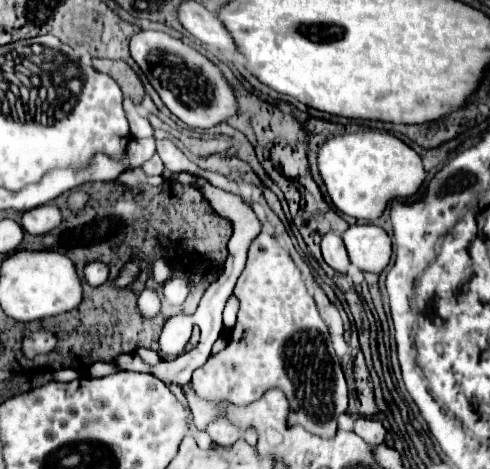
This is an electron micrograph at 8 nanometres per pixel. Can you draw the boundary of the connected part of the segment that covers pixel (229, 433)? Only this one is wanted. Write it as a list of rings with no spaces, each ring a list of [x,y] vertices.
[[[220,418],[220,420],[214,420],[206,432],[212,436],[212,442],[220,444],[220,446],[232,446],[236,440],[238,440],[238,430],[234,428],[234,424],[230,424],[228,420]]]

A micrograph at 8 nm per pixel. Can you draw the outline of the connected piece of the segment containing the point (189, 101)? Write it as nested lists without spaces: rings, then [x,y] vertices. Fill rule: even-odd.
[[[140,30],[130,40],[130,54],[146,74],[166,108],[190,128],[212,128],[238,112],[234,88],[220,68],[190,44],[156,30]]]

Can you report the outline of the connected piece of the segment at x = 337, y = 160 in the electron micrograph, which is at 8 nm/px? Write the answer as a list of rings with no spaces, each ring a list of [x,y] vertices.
[[[356,132],[334,136],[318,152],[318,168],[334,206],[356,218],[376,220],[392,200],[412,198],[426,180],[422,158],[402,140],[388,132]]]

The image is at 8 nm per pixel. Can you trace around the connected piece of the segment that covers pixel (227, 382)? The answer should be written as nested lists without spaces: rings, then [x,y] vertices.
[[[264,230],[254,238],[248,252],[246,268],[236,282],[234,294],[240,300],[236,326],[228,334],[228,346],[218,354],[212,354],[208,362],[193,373],[191,381],[194,382],[196,392],[208,400],[250,404],[258,400],[266,390],[280,388],[290,404],[290,424],[300,424],[316,436],[332,438],[336,434],[338,416],[348,408],[346,380],[334,354],[328,328],[316,310],[314,298],[308,294],[300,270],[292,262],[288,250],[278,242],[272,230]]]

